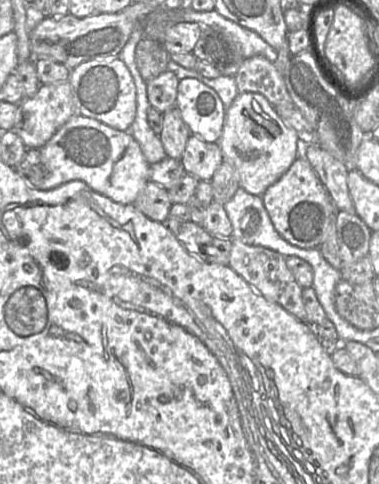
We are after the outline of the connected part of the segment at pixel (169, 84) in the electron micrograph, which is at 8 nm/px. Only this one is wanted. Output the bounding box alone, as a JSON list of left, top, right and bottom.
[146,70,179,114]

